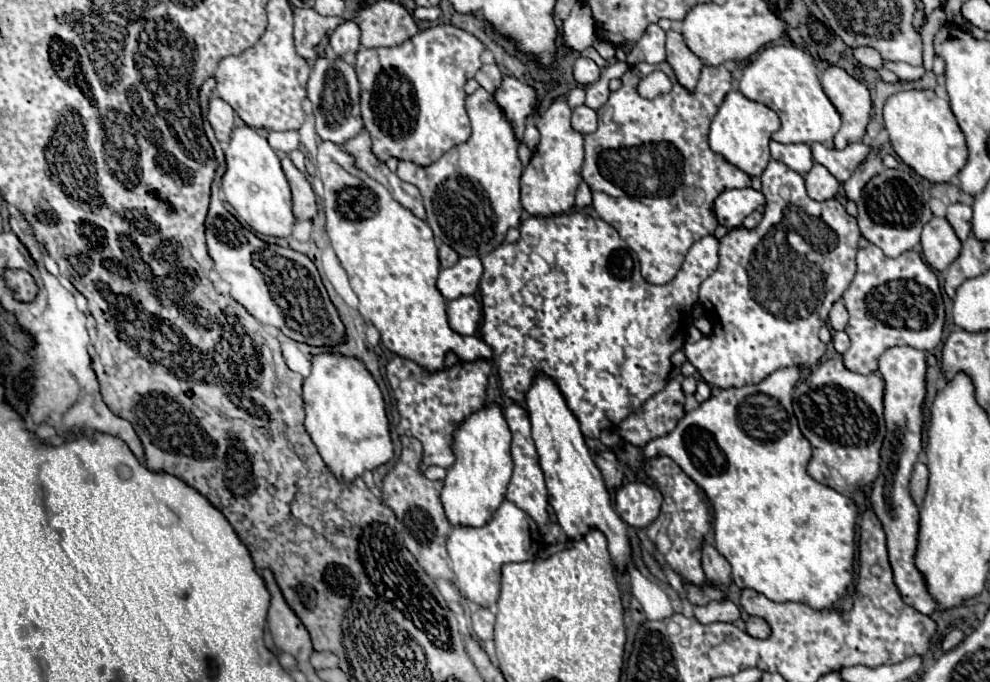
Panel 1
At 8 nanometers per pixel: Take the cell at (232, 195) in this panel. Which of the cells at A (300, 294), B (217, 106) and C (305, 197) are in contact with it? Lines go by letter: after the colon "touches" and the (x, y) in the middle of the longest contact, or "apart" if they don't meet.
A: touches (221, 187)
B: touches (230, 136)
C: touches (288, 183)

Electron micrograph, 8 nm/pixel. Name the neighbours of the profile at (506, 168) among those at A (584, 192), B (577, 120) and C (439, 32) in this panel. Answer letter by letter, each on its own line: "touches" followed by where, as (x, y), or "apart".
A: apart
B: apart
C: touches (449, 148)

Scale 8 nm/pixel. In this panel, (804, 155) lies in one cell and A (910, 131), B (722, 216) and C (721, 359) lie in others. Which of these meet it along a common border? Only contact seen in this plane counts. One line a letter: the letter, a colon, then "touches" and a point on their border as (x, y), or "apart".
A: apart
B: apart
C: touches (788, 166)

